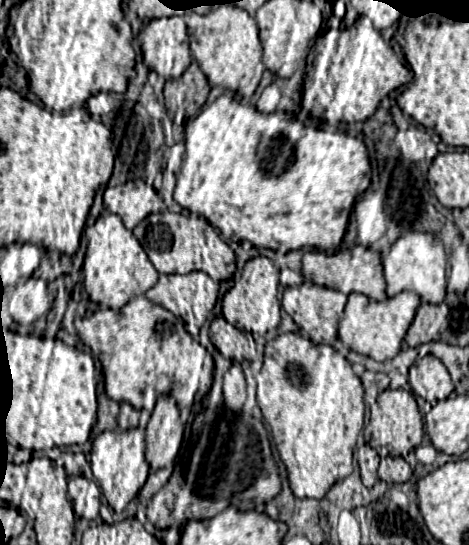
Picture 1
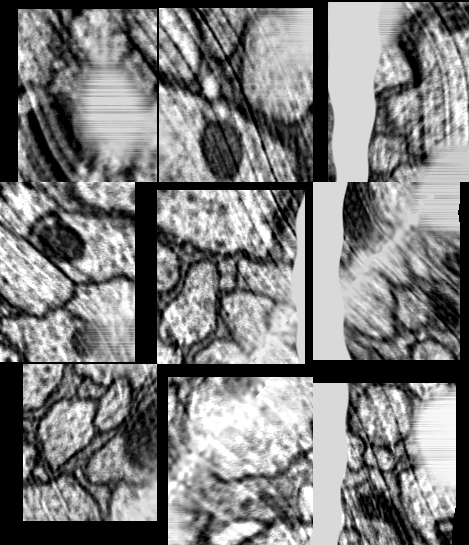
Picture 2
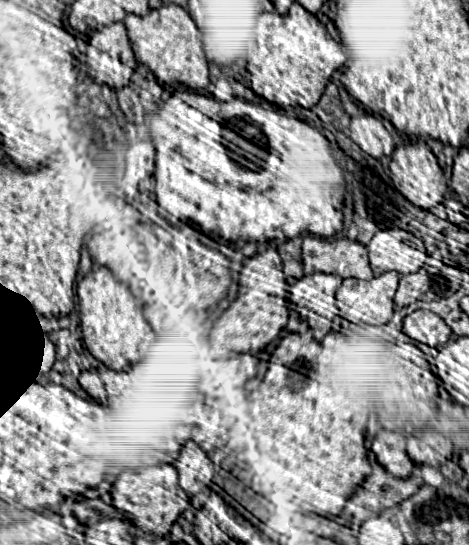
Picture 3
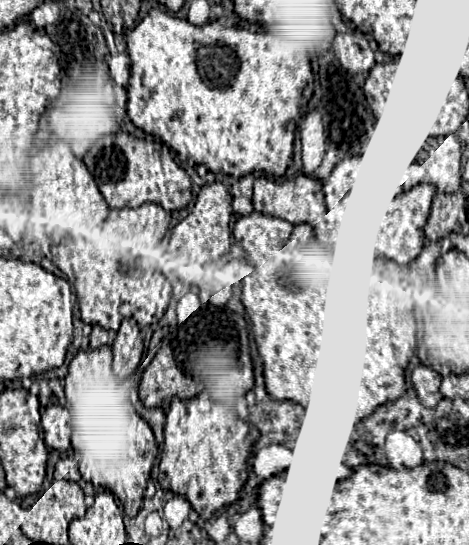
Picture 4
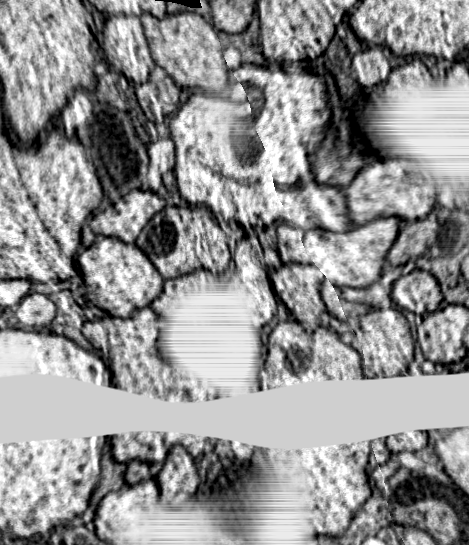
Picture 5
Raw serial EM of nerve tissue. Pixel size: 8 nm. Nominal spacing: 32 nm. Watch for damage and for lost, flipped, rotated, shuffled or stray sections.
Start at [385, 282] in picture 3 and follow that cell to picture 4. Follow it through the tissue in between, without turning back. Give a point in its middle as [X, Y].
[393, 227]

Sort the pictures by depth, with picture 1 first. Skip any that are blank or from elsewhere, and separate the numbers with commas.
1, 4, 2, 5, 3

